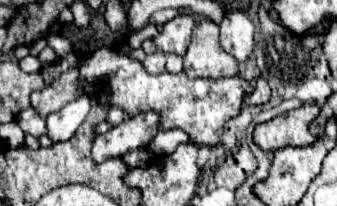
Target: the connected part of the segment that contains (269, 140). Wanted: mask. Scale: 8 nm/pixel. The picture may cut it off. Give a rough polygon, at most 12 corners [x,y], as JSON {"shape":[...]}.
{"shape":[[302,104],[254,130],[264,150],[310,146],[318,104]]}

